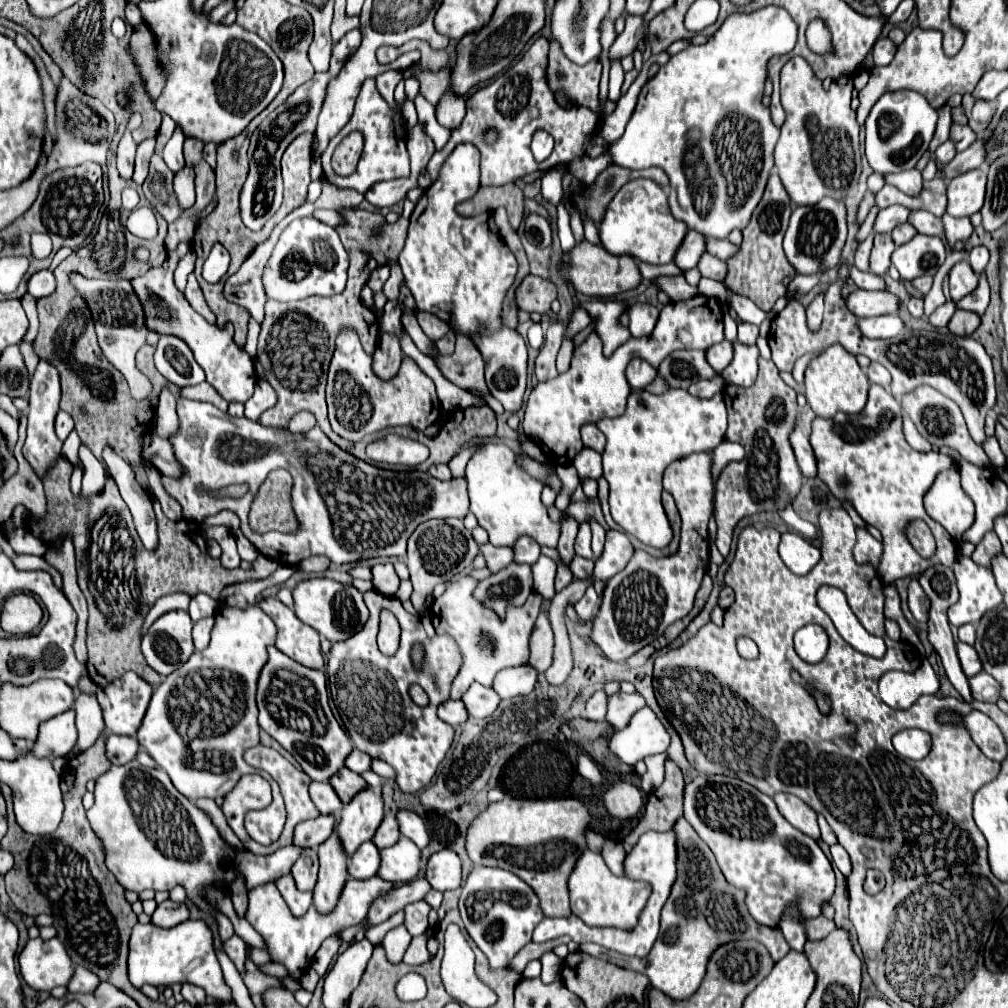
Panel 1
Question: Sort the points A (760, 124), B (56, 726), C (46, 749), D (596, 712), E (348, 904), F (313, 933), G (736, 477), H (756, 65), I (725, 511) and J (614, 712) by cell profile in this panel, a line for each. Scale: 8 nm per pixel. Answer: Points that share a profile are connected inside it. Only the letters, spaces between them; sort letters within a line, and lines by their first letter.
A H
B C
D
E F
G I
J

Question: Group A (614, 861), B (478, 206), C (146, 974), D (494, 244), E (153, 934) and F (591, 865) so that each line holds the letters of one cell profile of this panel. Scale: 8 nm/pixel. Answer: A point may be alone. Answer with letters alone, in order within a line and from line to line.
A
B
C E
D
F

